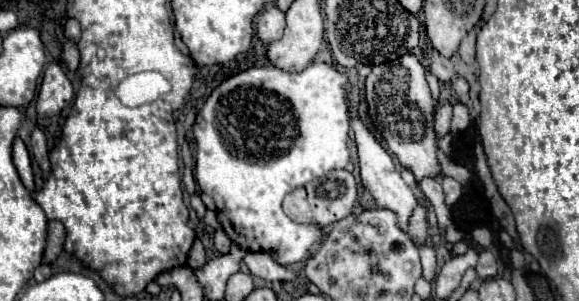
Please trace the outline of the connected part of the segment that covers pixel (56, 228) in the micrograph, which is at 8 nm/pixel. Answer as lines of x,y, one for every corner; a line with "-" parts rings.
49,221
49,233
47,233
47,247
45,247
45,255
43,261
51,263
53,259
59,257
59,253
63,251
63,243
65,243
65,229
59,221

